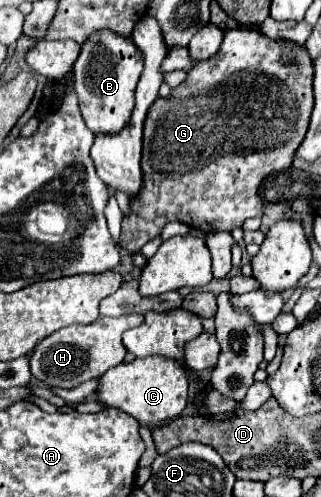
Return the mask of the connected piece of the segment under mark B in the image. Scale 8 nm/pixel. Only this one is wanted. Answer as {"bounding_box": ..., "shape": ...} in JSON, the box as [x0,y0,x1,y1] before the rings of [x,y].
{"bounding_box":[74,31,142,133],"shape":[[[102,31],[90,37],[74,63],[74,81],[80,101],[80,111],[88,129],[98,133],[120,133],[122,125],[130,121],[134,109],[134,89],[142,75],[142,53],[132,39],[120,37],[112,31]]]}

